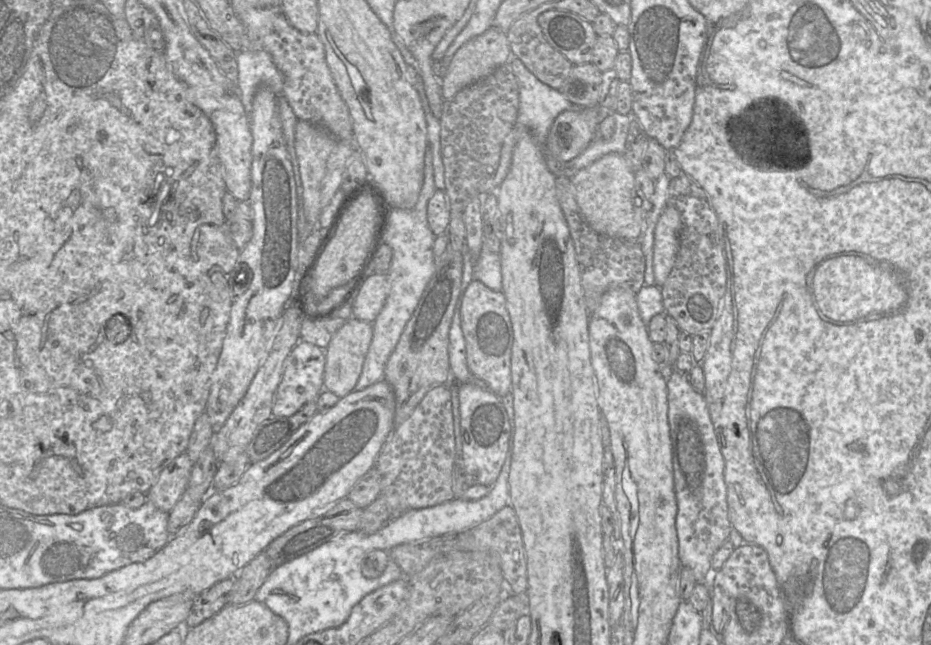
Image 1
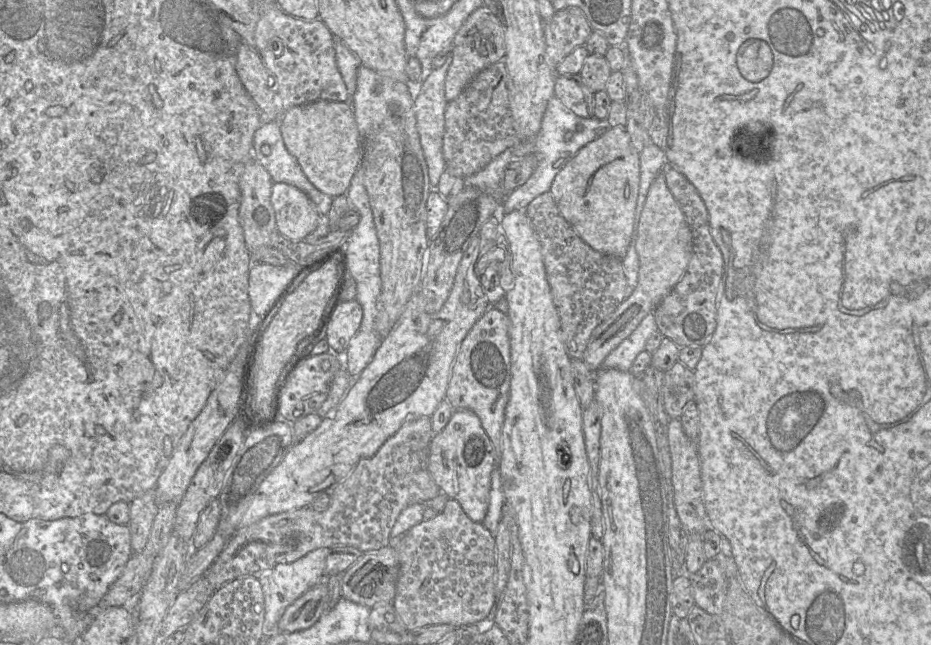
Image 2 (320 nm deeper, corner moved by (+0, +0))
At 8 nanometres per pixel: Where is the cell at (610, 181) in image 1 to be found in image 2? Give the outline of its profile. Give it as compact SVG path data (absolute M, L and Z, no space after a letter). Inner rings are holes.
M611 127L604 135L582 147L563 166L551 185L549 192L561 215L587 245L603 255L623 259L630 245L640 182L639 156L625 127Z

